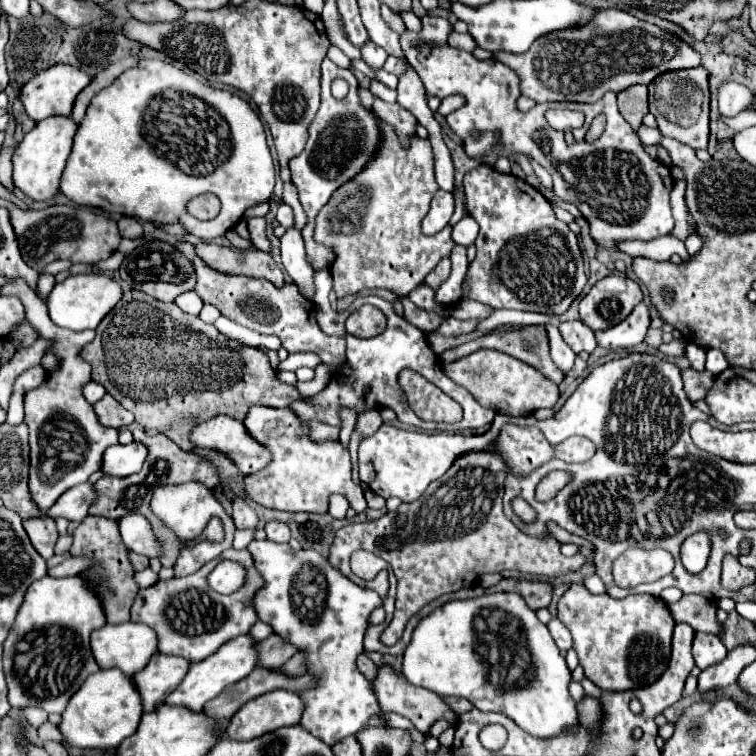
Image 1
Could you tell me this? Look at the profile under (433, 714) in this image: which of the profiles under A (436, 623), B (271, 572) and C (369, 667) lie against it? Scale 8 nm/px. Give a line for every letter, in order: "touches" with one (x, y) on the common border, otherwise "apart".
A: touches (420, 686)
B: touches (376, 696)
C: touches (377, 675)

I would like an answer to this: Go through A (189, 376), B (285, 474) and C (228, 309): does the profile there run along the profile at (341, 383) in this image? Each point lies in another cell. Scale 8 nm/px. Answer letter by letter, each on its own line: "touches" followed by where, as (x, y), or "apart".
A: touches (295, 399)
B: touches (307, 428)
C: touches (325, 333)

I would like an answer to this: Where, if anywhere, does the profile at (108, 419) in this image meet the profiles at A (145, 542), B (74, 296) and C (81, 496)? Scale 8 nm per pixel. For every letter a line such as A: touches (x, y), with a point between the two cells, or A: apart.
A: apart
B: apart
C: apart

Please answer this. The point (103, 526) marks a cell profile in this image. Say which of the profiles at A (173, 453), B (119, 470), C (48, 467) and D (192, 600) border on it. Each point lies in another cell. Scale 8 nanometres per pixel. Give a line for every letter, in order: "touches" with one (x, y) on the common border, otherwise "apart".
A: touches (103, 516)
B: apart
C: apart
D: touches (132, 604)

